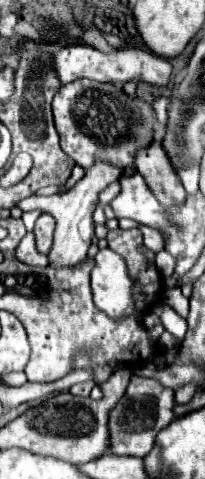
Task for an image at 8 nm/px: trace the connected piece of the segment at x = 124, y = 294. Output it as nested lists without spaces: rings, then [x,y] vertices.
[[[110,248],[98,250],[92,268],[94,302],[112,318],[128,316],[132,306],[132,280],[128,278],[124,260]]]

